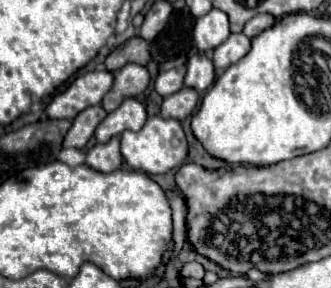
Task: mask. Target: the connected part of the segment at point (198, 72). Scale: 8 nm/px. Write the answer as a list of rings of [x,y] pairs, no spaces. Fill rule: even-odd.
[[[194,54],[190,60],[188,60],[188,72],[186,72],[186,78],[184,78],[184,84],[198,90],[198,92],[204,92],[212,86],[216,74],[214,74],[214,64],[208,56],[204,54]]]

